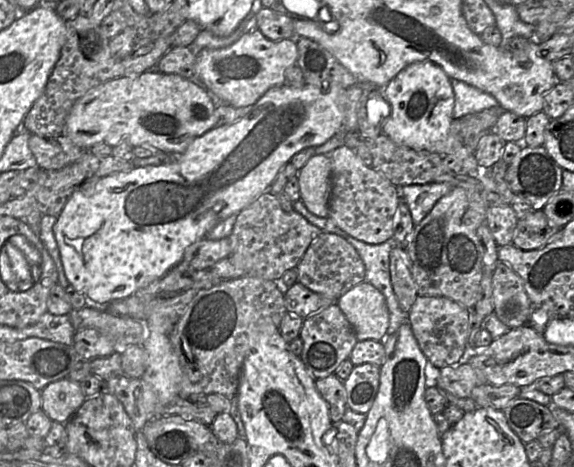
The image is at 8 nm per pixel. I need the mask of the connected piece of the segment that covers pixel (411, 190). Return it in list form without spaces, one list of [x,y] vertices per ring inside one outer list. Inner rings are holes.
[[[448,183],[405,185],[400,188],[400,199],[408,205],[413,224],[416,226],[432,210],[436,202],[452,189]]]

